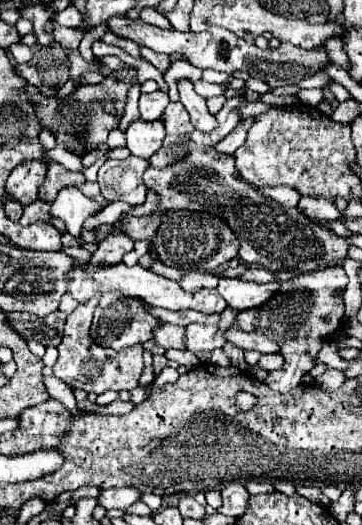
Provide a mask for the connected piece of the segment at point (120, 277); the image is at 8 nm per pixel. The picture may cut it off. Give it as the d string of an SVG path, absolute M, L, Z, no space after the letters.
M79 262L71 272L69 272L69 284L67 284L67 292L79 302L85 304L91 298L103 294L103 292L111 292L111 290L121 290L125 294L143 298L149 306L159 306L159 308L167 308L167 310L197 310L203 314L219 314L227 308L223 296L219 296L217 290L199 290L199 292L185 292L177 282L167 280L163 276L153 274L151 270L145 270L141 266L125 266L121 264L113 264L113 266L101 266L97 272L85 272L87 262Z

